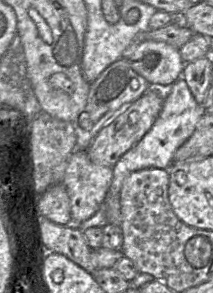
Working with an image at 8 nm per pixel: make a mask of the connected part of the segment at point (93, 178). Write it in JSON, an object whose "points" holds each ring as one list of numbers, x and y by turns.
{"points":[[87,150,71,154,62,184,70,198,72,223,82,223,100,209,112,180,113,168,94,164]]}

